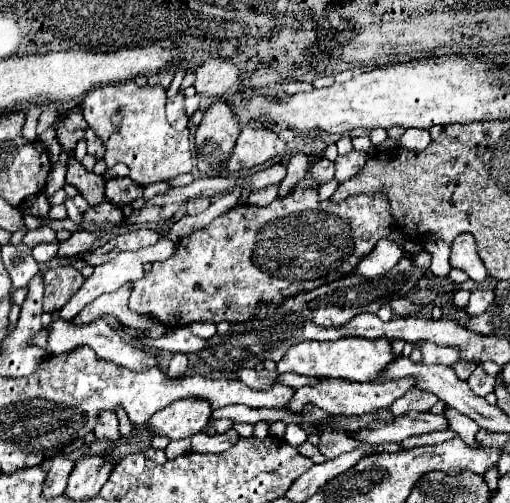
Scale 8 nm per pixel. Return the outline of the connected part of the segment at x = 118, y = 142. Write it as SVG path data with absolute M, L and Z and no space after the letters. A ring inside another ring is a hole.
M134 80L122 84L106 84L88 92L82 100L82 110L86 102L84 118L90 128L98 132L104 140L106 154L104 160L108 166L118 162L128 164L130 178L140 184L156 184L162 180L170 180L178 174L186 174L192 170L192 152L190 152L190 132L188 128L178 132L174 130L164 114L166 104L166 88L160 84L156 86L136 86ZM120 112L122 120L118 126L112 126L112 116Z

